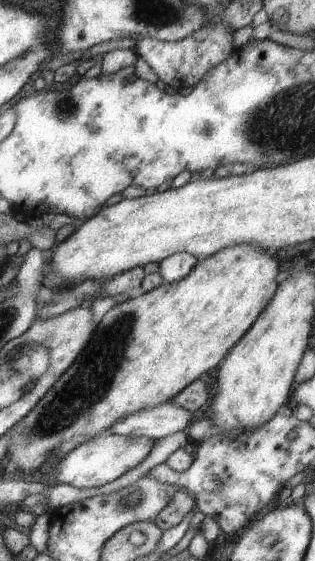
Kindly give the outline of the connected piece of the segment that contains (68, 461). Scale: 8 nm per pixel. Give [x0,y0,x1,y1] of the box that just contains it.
[55,432,154,489]

